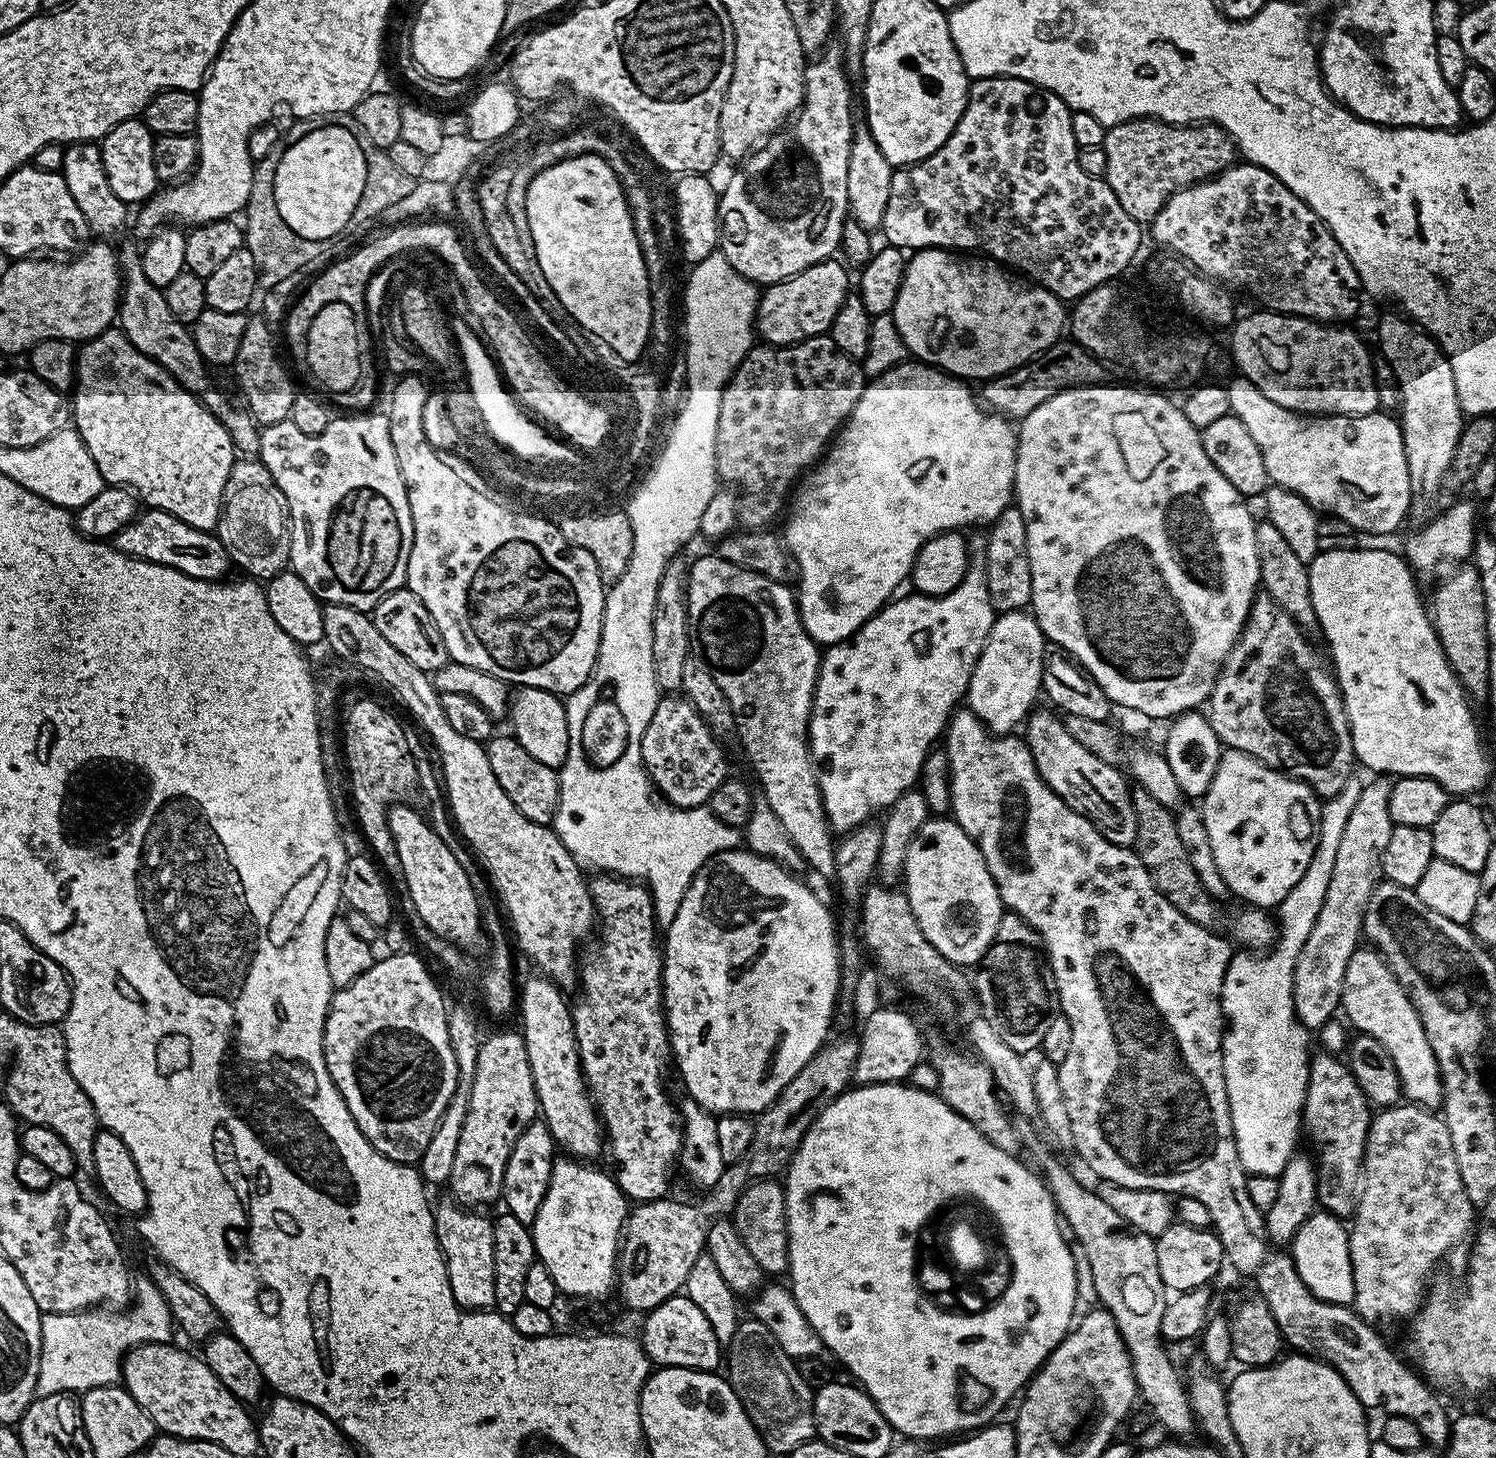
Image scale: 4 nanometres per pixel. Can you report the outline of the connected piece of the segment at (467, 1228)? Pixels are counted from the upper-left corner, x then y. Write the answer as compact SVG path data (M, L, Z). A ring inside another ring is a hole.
M447 1202L441 1208L435 1209L436 1217L436 1237L440 1243L440 1249L446 1262L448 1271L448 1281L450 1290L454 1298L459 1302L461 1308L465 1310L488 1310L495 1305L494 1298L494 1230L492 1229L493 1221L487 1220L481 1213L476 1210L469 1210L455 1202Z

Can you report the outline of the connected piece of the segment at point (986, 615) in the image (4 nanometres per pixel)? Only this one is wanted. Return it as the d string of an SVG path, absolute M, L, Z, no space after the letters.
M976 550L971 553L964 582L950 594L945 596L911 595L904 596L901 600L899 598L893 599L885 604L853 636L839 640L836 644L827 645L820 657L820 672L816 676L816 692L812 695L812 717L808 720L808 753L811 754L816 769L816 781L820 787L820 796L824 800L824 814L828 817L828 823L832 825L833 833L836 834L845 834L851 828L869 823L875 817L872 816L875 812L881 811L880 813L883 813L891 808L893 802L901 794L919 781L924 759L932 751L937 741L943 737L948 727L948 719L952 717L953 712L957 711L959 704L956 703L959 700L961 703L968 695L968 683L974 674L974 666L982 654L984 643L992 629L994 613L988 587L986 587L983 551Z

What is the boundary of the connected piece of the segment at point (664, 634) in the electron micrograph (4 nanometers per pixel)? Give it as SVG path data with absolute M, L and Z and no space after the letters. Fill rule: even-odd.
M673 558L658 582L654 614L652 615L652 641L650 654L654 654L654 678L656 687L664 694L676 694L682 689L682 669L690 654L688 634L688 570L689 561Z

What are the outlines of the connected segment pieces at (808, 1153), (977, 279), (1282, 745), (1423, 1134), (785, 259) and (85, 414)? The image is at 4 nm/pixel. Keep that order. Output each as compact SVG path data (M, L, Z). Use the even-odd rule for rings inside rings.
M907 1082L898 1084L866 1084L863 1086L849 1087L830 1106L826 1106L820 1112L820 1117L812 1123L812 1128L804 1135L798 1150L792 1156L792 1161L788 1163L786 1177L788 1181L783 1181L784 1189L784 1213L788 1219L788 1266L790 1269L790 1287L792 1297L796 1299L796 1305L806 1314L810 1326L820 1335L825 1349L833 1352L850 1371L853 1372L855 1383L867 1392L869 1398L878 1406L878 1410L888 1419L888 1425L897 1433L904 1436L917 1436L920 1440L932 1440L935 1436L948 1436L951 1432L956 1434L968 1434L973 1430L979 1430L995 1421L996 1416L1004 1408L1004 1403L1012 1395L1019 1393L1027 1385L1028 1381L1039 1372L1044 1361L1068 1335L1074 1324L1072 1311L1078 1305L1076 1294L1076 1261L1077 1257L1072 1256L1068 1249L1068 1244L1064 1241L1065 1233L1062 1231L1062 1220L1056 1210L1056 1204L1052 1201L1052 1194L1048 1190L1048 1185L1031 1167L1027 1168L1017 1157L1010 1152L1003 1152L998 1146L994 1146L989 1140L979 1132L962 1114L955 1112L937 1093L918 1090Z
M921 248L913 251L907 257L904 265L904 277L898 290L898 298L894 302L890 313L893 322L896 324L897 333L909 353L912 352L917 361L923 362L931 367L939 368L945 374L951 374L957 378L969 378L968 376L984 376L991 378L1003 376L1006 372L1011 372L1025 360L1031 360L1034 356L1039 356L1044 349L1051 344L1057 343L1061 339L1062 333L1066 328L1066 304L1060 297L1050 290L1041 288L1039 284L1033 284L1019 275L1013 274L1007 267L1001 266L991 258L981 258L976 254L957 254L947 248Z
M1267 594L1257 595L1256 599L1252 601L1248 621L1244 623L1244 628L1240 631L1239 640L1225 658L1223 666L1220 667L1220 674L1216 677L1216 684L1212 688L1211 697L1206 704L1206 715L1214 734L1218 734L1221 745L1238 752L1245 752L1246 755L1253 756L1256 760L1263 762L1268 768L1277 769L1296 780L1301 780L1303 784L1312 787L1317 797L1325 798L1324 796L1328 796L1327 798L1335 798L1353 779L1352 764L1357 763L1356 754L1352 750L1352 727L1348 724L1348 715L1344 709L1341 685L1330 671L1329 665L1327 668L1320 661L1319 654L1312 649L1312 644L1308 640L1311 639L1296 625L1294 618L1290 618L1290 614L1286 614L1286 610L1282 610L1282 606L1278 606L1278 602L1271 600Z
M1401 1102L1393 1107L1377 1111L1373 1115L1372 1123L1368 1128L1368 1140L1364 1143L1364 1163L1362 1165L1362 1177L1364 1176L1364 1189L1360 1192L1360 1200L1355 1201L1354 1215L1351 1217L1350 1231L1348 1233L1348 1249L1350 1250L1350 1266L1354 1274L1354 1311L1361 1316L1367 1324L1379 1325L1379 1320L1404 1320L1416 1315L1420 1311L1421 1304L1426 1299L1426 1287L1424 1283L1432 1276L1436 1263L1447 1252L1452 1252L1464 1239L1469 1239L1472 1228L1472 1211L1474 1205L1471 1198L1466 1194L1462 1174L1458 1174L1458 1158L1454 1154L1454 1142L1450 1142L1450 1130L1447 1124L1435 1111L1421 1108L1419 1104Z
M836 46L829 47L823 54L817 55L816 60L807 65L804 70L804 103L794 119L783 130L771 135L763 144L759 145L739 165L740 168L728 180L728 185L722 188L719 193L720 198L720 242L718 245L719 255L730 262L738 274L742 274L747 280L752 281L757 286L767 286L776 284L779 280L785 280L791 276L797 276L799 272L804 272L810 266L818 262L829 259L840 247L840 235L844 229L846 221L849 219L848 195L846 194L846 169L850 162L850 142L852 141L852 84L845 66L841 49Z
M119 330L103 332L102 335L87 341L79 349L76 358L76 382L74 391L70 396L70 416L74 421L75 429L80 434L81 442L85 444L86 450L90 452L90 456L97 463L97 468L101 471L105 485L131 488L138 493L139 499L143 503L145 500L145 505L148 508L166 510L170 514L174 514L174 518L178 518L198 530L212 532L215 529L217 522L220 521L220 505L224 502L224 491L226 490L226 482L230 478L232 463L238 458L236 449L232 447L230 434L226 430L226 426L222 426L222 422L218 422L218 418L214 418L214 414L210 414L210 410L206 410L206 406L195 394L187 392L162 365L154 363L149 356L139 352L124 337L123 332Z

